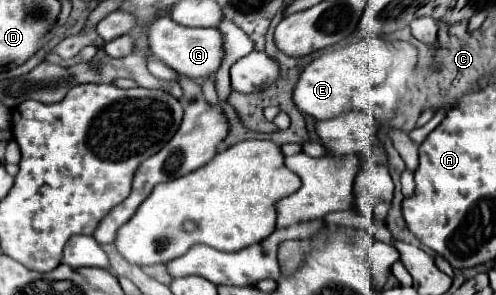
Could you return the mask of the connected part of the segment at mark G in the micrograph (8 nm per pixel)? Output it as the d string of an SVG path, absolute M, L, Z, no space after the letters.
M161 16L151 20L147 30L149 48L155 58L165 62L179 74L189 78L205 78L217 72L223 58L223 36L215 28L187 28L173 22L169 16Z

